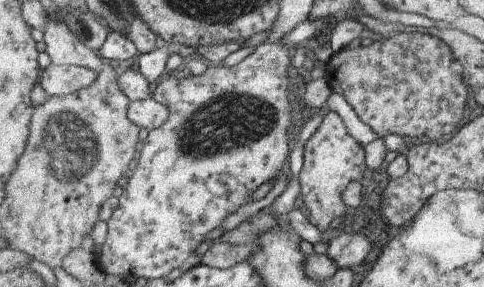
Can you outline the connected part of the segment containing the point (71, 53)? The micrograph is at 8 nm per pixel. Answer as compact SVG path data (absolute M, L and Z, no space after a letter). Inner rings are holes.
M48 20L44 28L46 53L54 64L75 64L100 73L104 69L102 56L87 47L65 24Z

